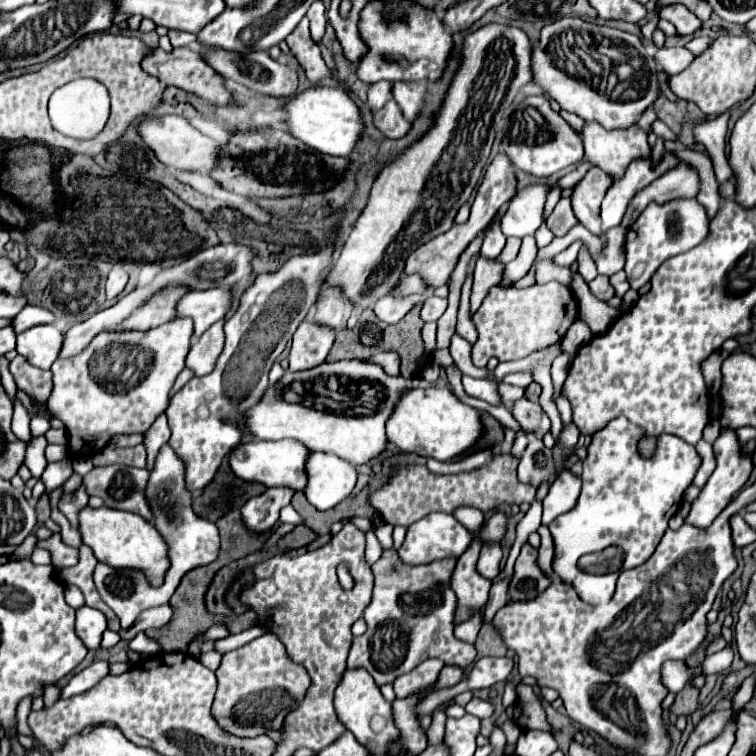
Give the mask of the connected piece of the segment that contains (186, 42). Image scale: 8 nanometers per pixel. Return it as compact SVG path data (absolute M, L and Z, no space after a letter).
M169 30L169 40L173 46L193 46L197 36L181 32L181 30Z

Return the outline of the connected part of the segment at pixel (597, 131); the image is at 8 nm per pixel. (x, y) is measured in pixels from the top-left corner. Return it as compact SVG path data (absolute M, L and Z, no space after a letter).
M591 120L583 128L583 144L585 160L605 170L613 178L621 178L635 158L647 156L651 152L647 144L647 132L639 124L623 130L605 130Z

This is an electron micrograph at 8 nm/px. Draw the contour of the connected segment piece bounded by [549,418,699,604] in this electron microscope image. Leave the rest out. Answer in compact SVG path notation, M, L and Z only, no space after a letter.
M625 418L611 420L605 428L593 434L587 446L587 458L583 460L583 490L577 506L557 516L549 530L555 542L553 572L567 584L571 584L579 598L591 604L609 602L619 572L613 574L589 574L579 568L579 558L591 552L601 552L607 546L621 546L625 562L621 570L641 566L657 548L661 536L667 530L669 518L677 512L683 492L693 482L699 468L699 454L695 446L683 442L677 436L663 434L657 440L655 452L649 458L639 454L639 440L643 430L635 428Z

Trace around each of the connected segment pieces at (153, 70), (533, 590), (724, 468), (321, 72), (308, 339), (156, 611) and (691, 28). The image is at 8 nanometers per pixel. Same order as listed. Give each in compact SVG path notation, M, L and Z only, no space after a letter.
M149 48L147 56L141 60L141 68L159 78L159 82L163 86L177 86L181 90L187 90L187 92L193 92L217 106L221 104L227 104L231 100L229 96L229 90L223 86L223 80L219 74L213 72L213 68L209 68L209 64L201 58L199 52L193 52L189 48L173 48L171 52L163 52L161 48Z
M525 542L519 558L515 560L515 574L509 586L511 600L529 600L543 592L551 584L551 576L547 576L537 564L537 550Z
M723 430L721 436L715 440L713 444L713 452L715 452L715 460L717 460L717 466L715 466L715 472L709 476L707 484L701 488L699 496L693 500L691 504L691 510L685 518L685 524L691 524L695 528L709 528L711 522L723 512L723 508L735 498L735 494L745 486L745 482L749 480L751 476L751 470L753 470L753 464L749 458L743 458L739 456L741 454L741 444L735 436L733 430Z
M303 18L299 22L299 26L287 36L287 46L289 46L291 54L297 58L299 66L305 70L309 82L317 84L329 74L329 70L327 70L327 66L321 58L319 46L311 40L309 20L307 18Z
M305 318L293 334L293 346L289 354L289 372L309 370L325 362L337 330L317 324L311 318Z
M163 604L163 606L157 606L157 608L151 608L151 610L145 610L145 612L141 612L141 616L139 616L139 620L141 622L135 622L133 624L133 630L131 630L131 634L123 634L123 638L133 638L139 630L143 630L143 628L161 628L163 624L167 624L169 620L171 620L171 614L173 614L173 610L171 610L171 606L169 604Z
M681 4L665 6L659 12L659 16L665 18L665 20L669 20L677 28L677 32L681 36L689 36L689 34L693 34L695 30L701 28L701 20L693 12L689 12L685 6L681 6Z

